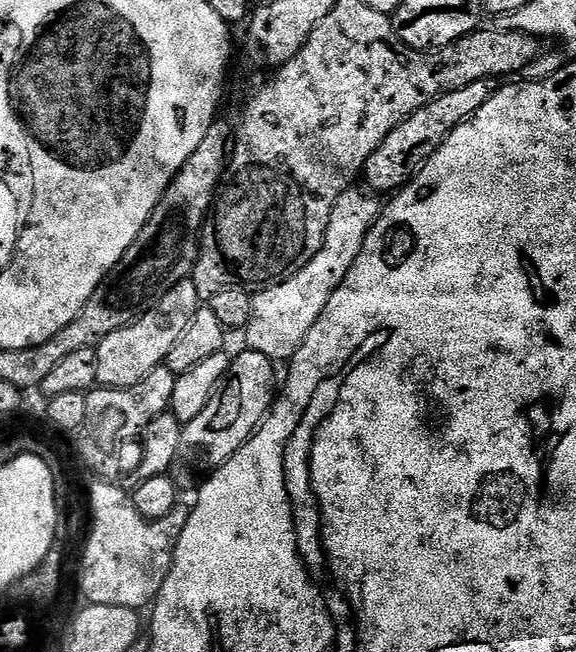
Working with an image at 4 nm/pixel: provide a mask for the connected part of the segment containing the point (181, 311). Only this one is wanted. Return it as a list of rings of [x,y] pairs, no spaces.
[[[191,278],[178,282],[166,298],[158,301],[151,310],[140,319],[122,326],[122,330],[114,330],[114,334],[106,334],[97,343],[98,385],[106,388],[133,388],[150,374],[150,370],[161,367],[167,361],[170,350],[178,343],[178,338],[186,334],[186,326],[190,326],[190,318],[202,307],[198,290]]]

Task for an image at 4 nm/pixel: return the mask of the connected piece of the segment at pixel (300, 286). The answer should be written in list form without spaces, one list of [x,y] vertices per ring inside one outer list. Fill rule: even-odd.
[[[356,186],[347,188],[342,198],[334,202],[322,250],[318,250],[318,254],[314,254],[314,258],[310,258],[310,262],[286,282],[257,291],[253,295],[254,314],[250,314],[246,329],[247,347],[251,351],[266,354],[266,358],[274,362],[291,361],[302,346],[306,334],[310,334],[314,322],[318,322],[318,318],[326,310],[326,302],[330,302],[334,290],[338,290],[346,274],[350,274],[350,266],[354,266],[366,242],[366,234],[370,234],[382,211],[381,201],[376,201],[379,199],[371,191],[359,192],[358,189]]]

